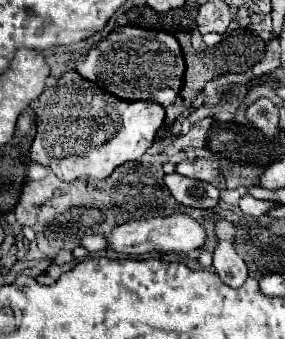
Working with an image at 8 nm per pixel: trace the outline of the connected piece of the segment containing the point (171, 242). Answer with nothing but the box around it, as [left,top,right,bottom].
[107,213,207,255]

